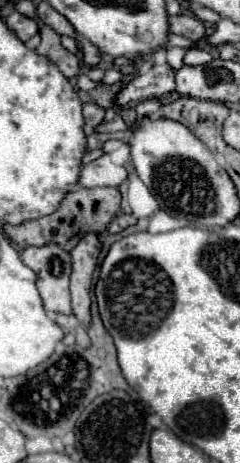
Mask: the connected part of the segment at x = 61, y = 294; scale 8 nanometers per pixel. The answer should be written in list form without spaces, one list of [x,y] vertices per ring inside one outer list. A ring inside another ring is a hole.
[[[54,244],[42,248],[30,246],[22,252],[22,262],[38,276],[36,286],[44,300],[44,308],[48,312],[72,314],[68,290],[68,278],[72,272],[70,254]]]

